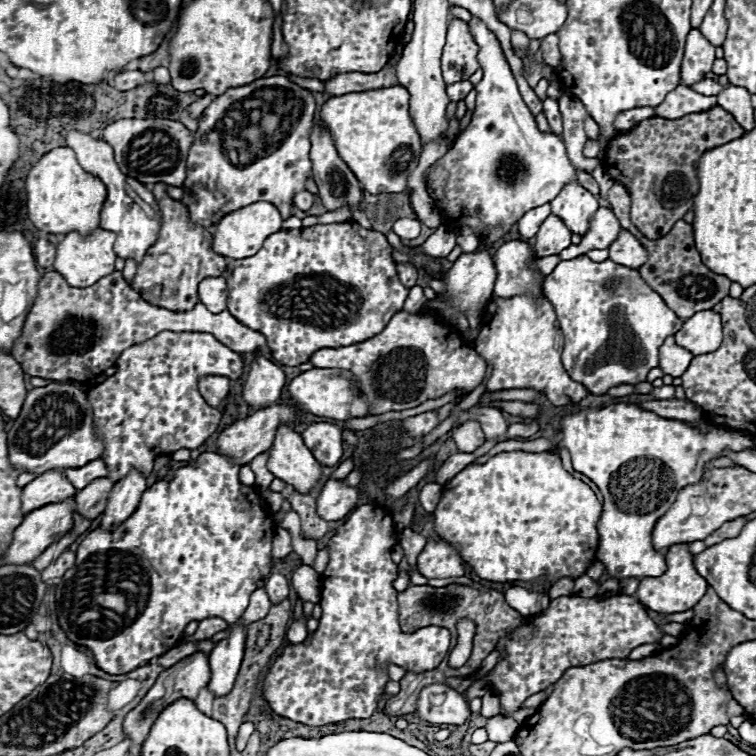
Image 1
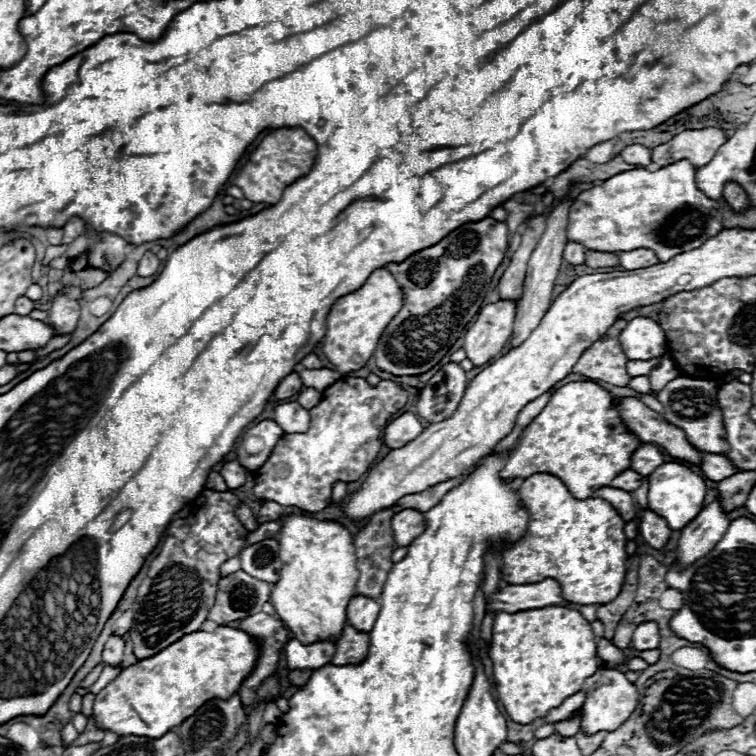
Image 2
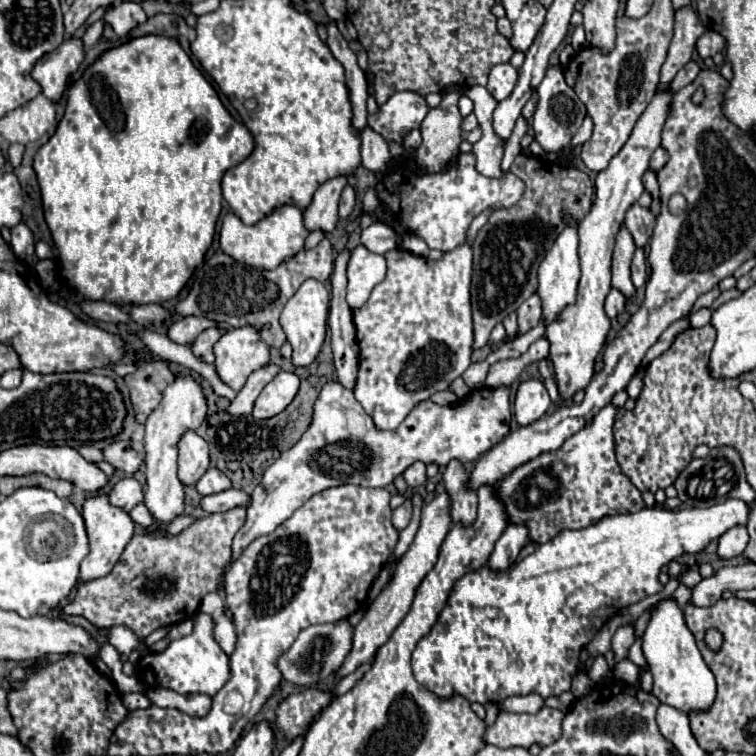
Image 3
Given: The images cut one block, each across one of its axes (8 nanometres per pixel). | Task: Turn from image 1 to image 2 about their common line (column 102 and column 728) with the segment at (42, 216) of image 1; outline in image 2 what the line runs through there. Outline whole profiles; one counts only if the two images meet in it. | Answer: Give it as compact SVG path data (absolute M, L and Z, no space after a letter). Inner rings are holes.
M726 184L724 186L724 200L730 204L730 208L732 210L744 210L746 206L748 206L748 196L746 196L746 192L738 186L738 184Z

